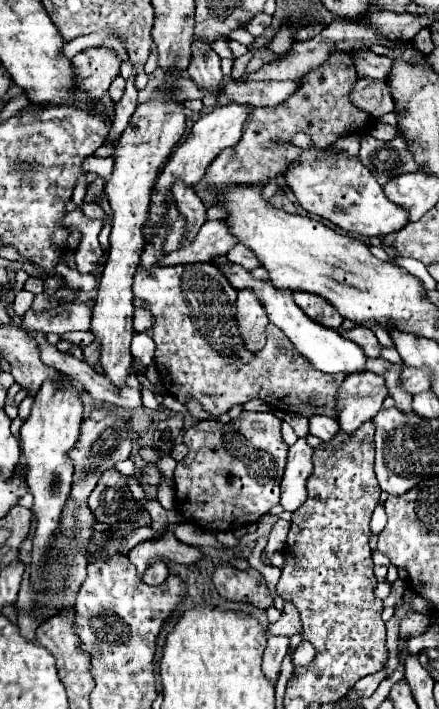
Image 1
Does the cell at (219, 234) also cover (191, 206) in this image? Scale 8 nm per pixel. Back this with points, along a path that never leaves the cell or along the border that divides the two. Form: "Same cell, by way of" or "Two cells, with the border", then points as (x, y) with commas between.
Two cells, with the border (181, 247), (187, 246), (196, 237), (196, 234), (199, 232), (199, 229), (202, 227), (202, 224), (204, 224), (204, 222), (207, 221)

